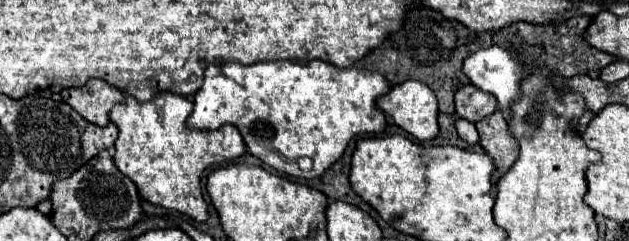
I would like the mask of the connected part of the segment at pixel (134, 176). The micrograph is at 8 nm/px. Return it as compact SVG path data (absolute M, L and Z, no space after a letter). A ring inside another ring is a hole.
M162 92L158 98L142 104L126 96L126 100L116 104L110 112L110 120L120 130L114 164L136 184L144 200L168 210L178 210L196 222L204 222L208 218L208 206L200 188L202 172L212 164L240 158L246 152L246 144L236 126L222 126L212 132L186 128L190 112L192 102L170 92Z

